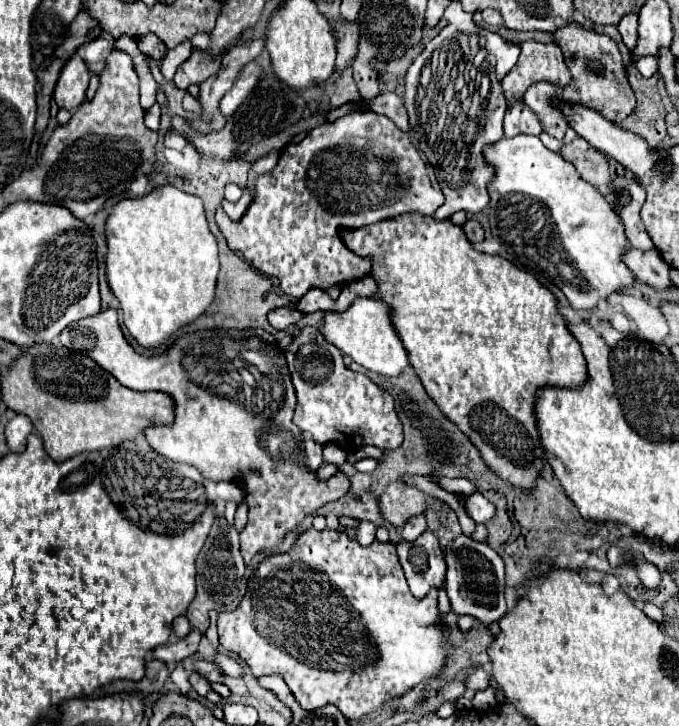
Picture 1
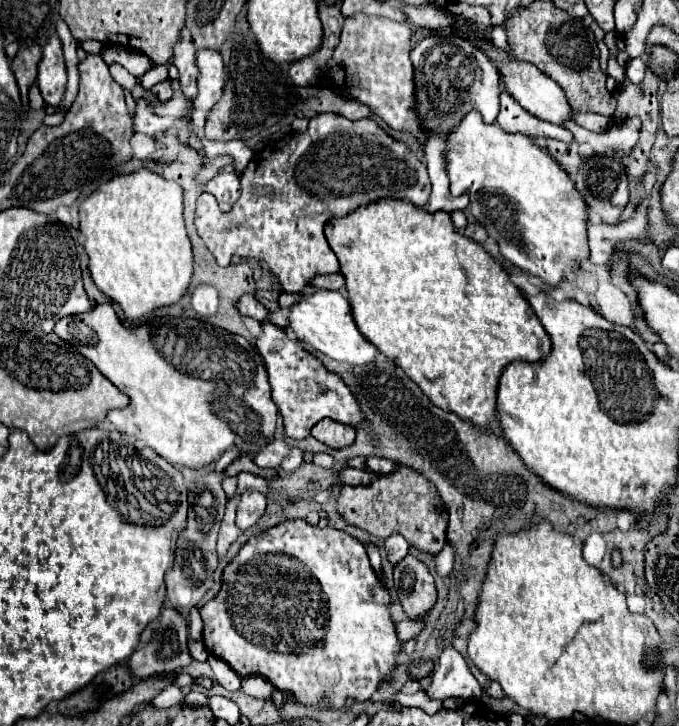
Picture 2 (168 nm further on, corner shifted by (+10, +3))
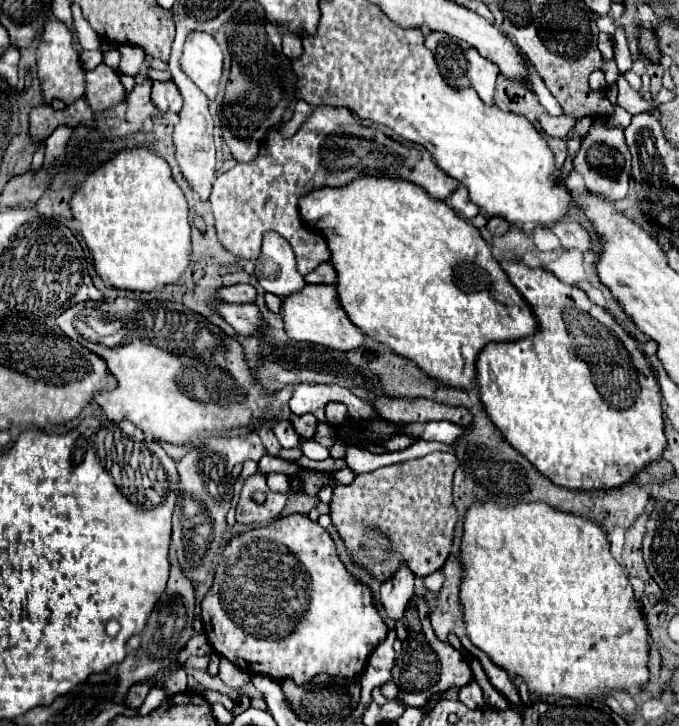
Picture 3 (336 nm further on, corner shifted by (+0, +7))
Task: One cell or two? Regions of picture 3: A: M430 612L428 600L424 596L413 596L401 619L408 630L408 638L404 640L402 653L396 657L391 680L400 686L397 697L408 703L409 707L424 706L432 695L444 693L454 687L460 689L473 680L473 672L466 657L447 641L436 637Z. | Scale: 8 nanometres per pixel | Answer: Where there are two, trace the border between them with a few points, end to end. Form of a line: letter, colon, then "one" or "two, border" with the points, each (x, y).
A: one

